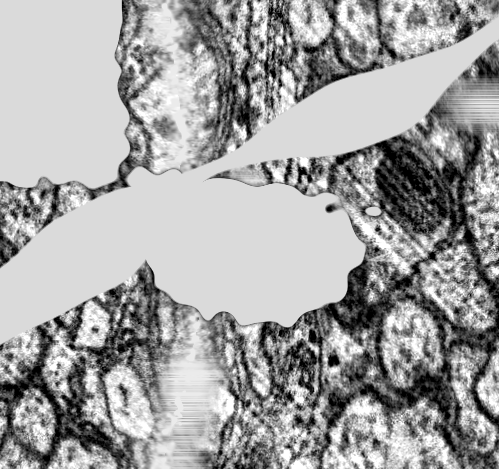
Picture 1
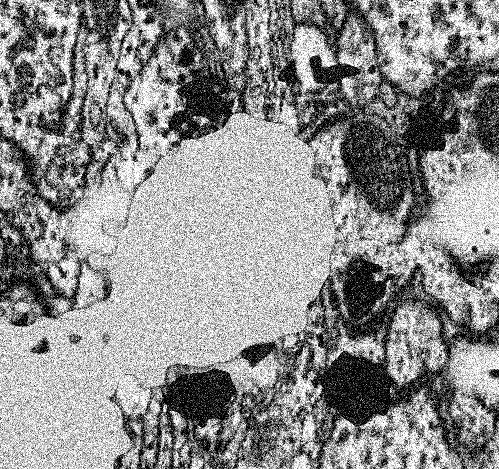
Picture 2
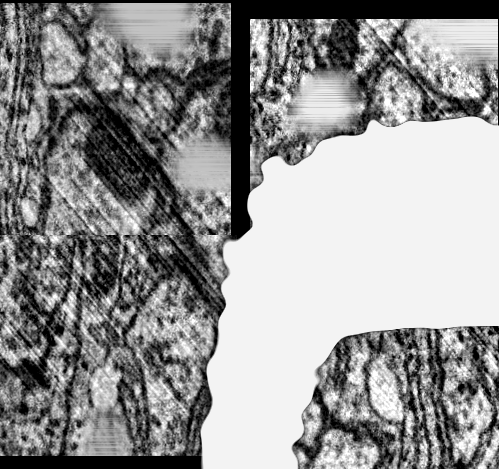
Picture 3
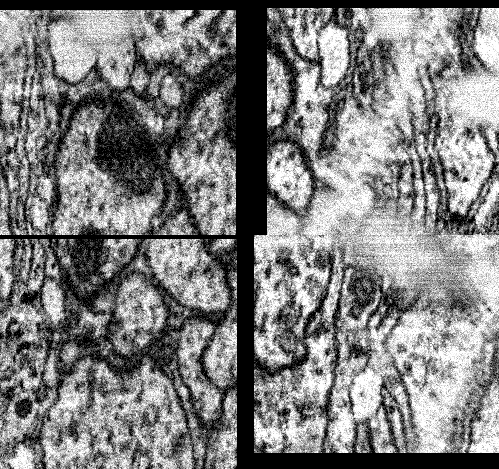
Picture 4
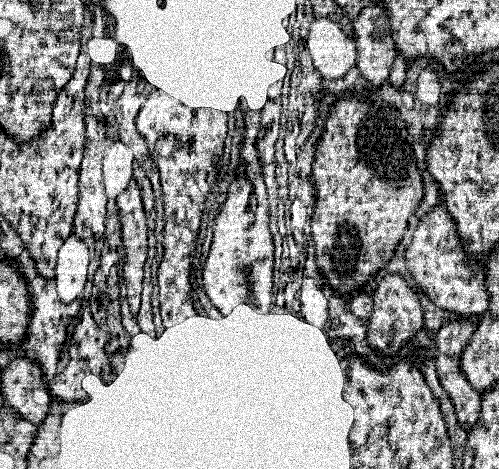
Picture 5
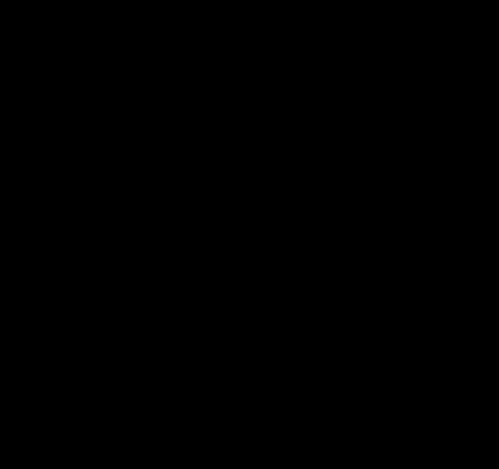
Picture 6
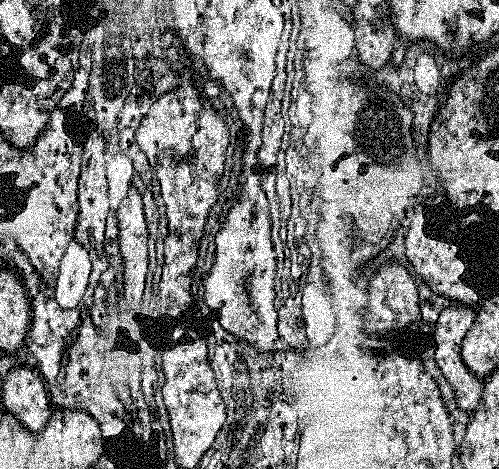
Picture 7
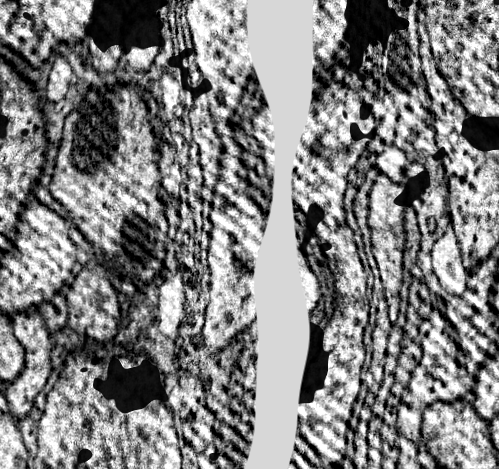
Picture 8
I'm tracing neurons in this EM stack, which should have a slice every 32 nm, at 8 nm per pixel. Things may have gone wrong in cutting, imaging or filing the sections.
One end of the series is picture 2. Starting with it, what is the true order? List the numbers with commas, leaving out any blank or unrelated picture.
2, 1, 3, 4, 5, 7, 8

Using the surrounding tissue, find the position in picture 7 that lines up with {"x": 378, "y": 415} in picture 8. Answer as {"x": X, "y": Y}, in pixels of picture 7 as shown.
{"x": 142, "y": 424}

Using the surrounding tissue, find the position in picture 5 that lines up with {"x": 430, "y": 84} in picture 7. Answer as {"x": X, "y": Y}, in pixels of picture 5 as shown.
{"x": 431, "y": 94}

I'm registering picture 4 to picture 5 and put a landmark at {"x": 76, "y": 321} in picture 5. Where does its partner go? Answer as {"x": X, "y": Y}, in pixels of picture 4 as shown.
{"x": 338, "y": 103}

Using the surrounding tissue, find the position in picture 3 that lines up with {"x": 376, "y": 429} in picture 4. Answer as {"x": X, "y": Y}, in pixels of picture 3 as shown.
{"x": 114, "y": 423}

